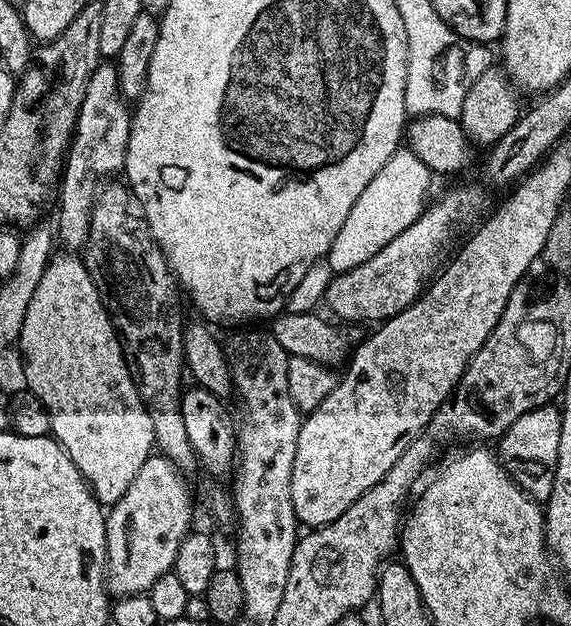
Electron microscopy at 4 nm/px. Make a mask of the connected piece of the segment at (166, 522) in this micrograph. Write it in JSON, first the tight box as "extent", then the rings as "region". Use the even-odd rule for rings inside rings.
{"extent":[106,453,192,596],"region":[[[152,453],[133,482],[106,512],[107,590],[112,596],[150,592],[161,576],[174,568],[177,545],[192,530],[191,497],[178,468],[164,455]]]}

